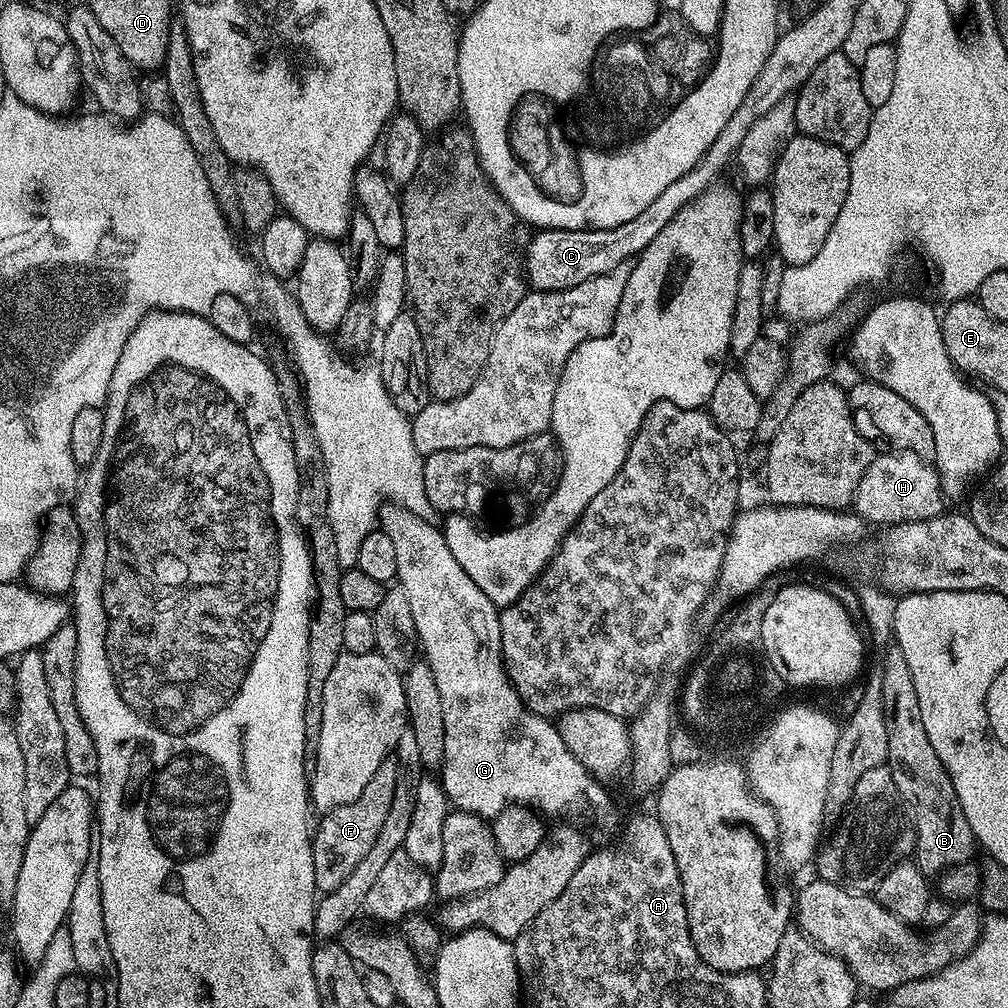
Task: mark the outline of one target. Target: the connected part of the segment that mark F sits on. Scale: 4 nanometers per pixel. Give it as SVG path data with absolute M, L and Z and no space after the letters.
M389 758L374 770L374 778L366 782L362 794L346 806L331 808L319 817L320 825L312 832L312 857L314 858L314 878L321 893L333 892L354 870L358 862L369 853L374 840L385 821L387 811L394 799L394 786L397 777L395 759Z

